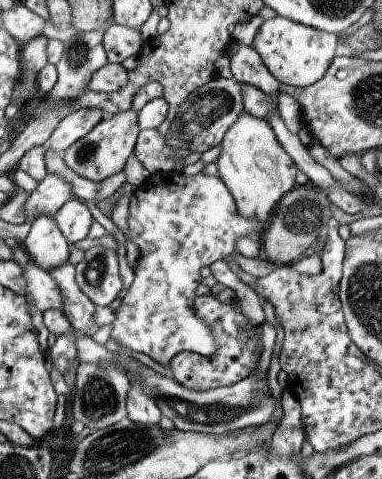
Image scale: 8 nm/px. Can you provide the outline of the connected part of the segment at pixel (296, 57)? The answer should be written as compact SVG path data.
M281 16L265 20L254 35L252 46L280 84L305 87L315 84L335 60L337 35L321 31Z

